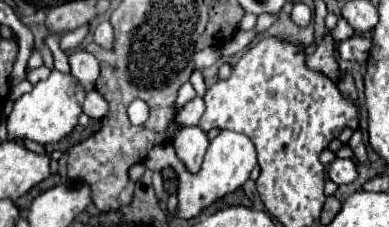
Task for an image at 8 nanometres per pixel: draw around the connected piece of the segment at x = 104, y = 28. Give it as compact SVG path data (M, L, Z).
M102 21L96 31L94 31L94 41L100 45L100 47L106 47L110 49L112 47L112 41L114 41L114 31L112 31L112 25L108 21Z

